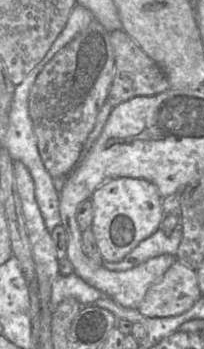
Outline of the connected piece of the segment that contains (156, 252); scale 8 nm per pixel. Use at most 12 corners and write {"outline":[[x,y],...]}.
{"outline":[[181,222],[171,235],[159,228],[123,260],[103,261],[111,271],[126,271],[163,254],[176,256]]}

